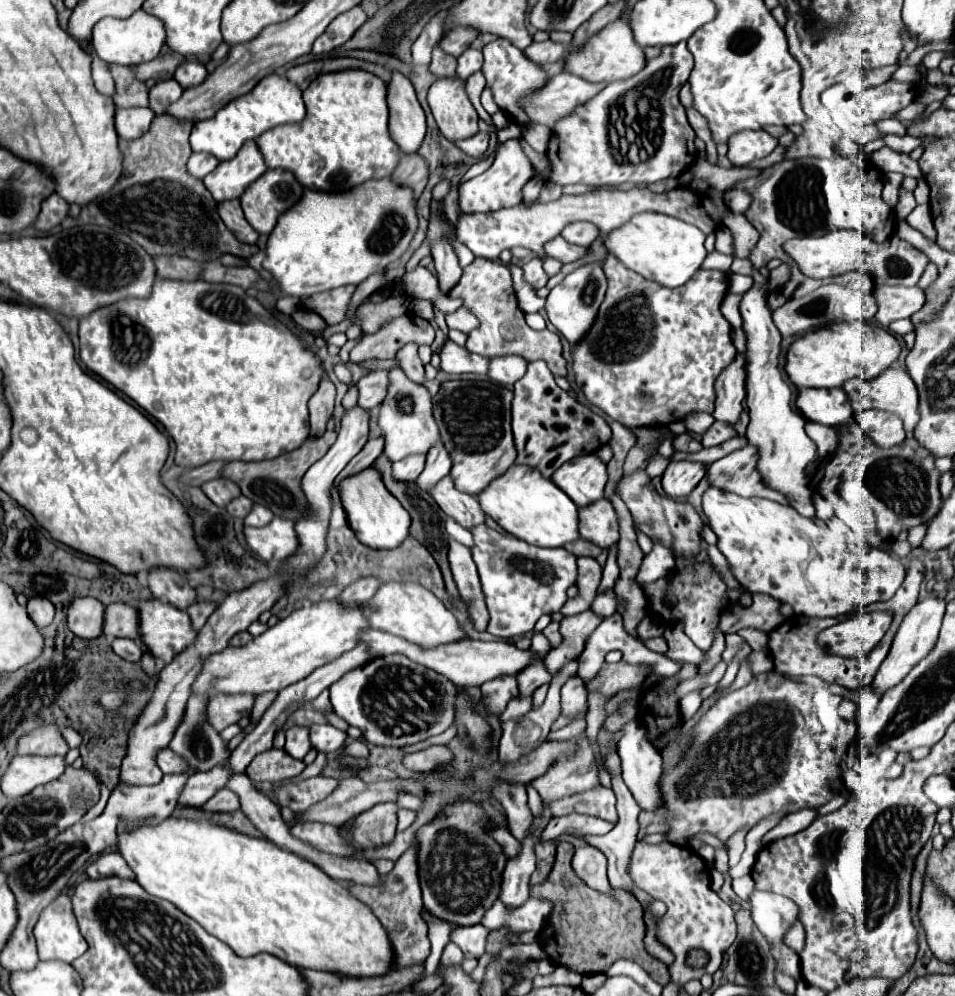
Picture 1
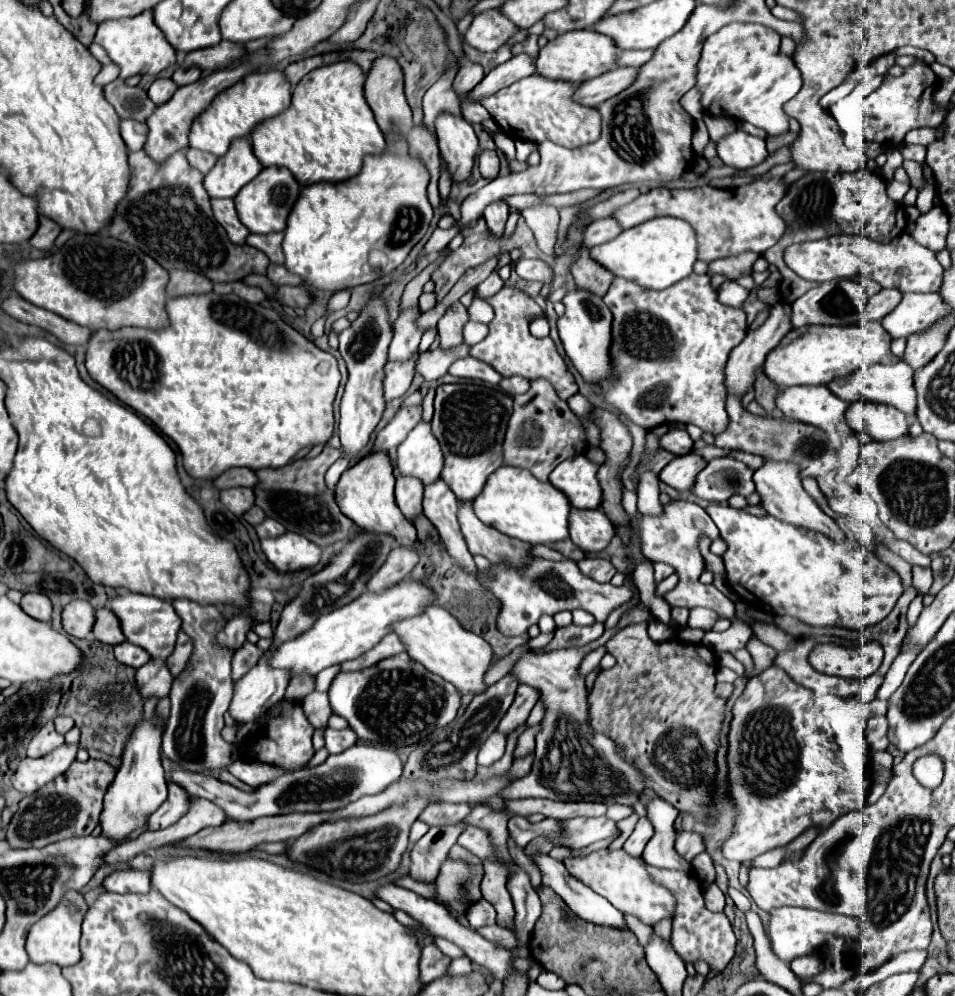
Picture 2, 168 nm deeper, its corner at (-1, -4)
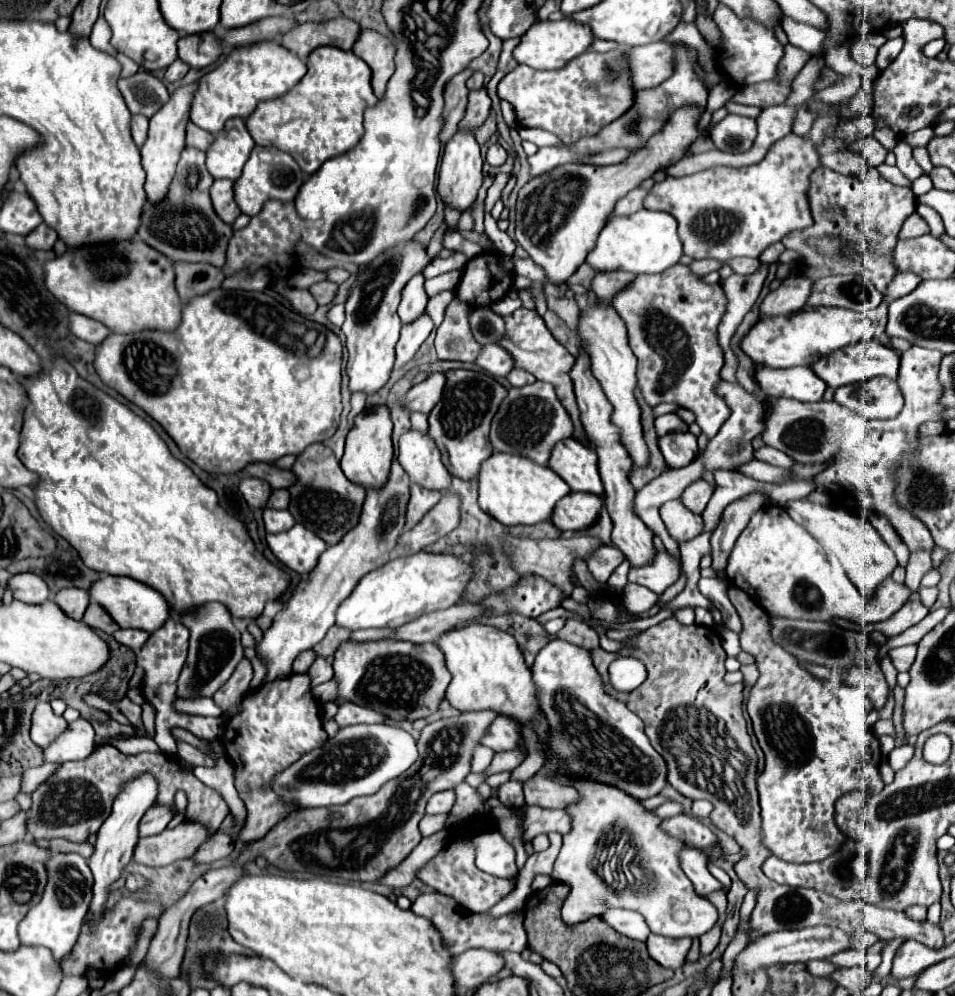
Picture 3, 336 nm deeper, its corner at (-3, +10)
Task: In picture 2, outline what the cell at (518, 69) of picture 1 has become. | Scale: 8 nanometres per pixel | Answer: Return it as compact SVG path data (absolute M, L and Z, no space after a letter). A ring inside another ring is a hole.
M534 74L482 100L482 106L492 114L500 130L512 136L512 140L530 138L530 142L536 142L536 144L544 140L552 140L560 146L576 148L576 146L584 146L588 142L598 140L602 130L602 120L596 108L584 108L582 104L576 104L576 100L572 100L572 88L576 88L576 84L548 80L544 76Z

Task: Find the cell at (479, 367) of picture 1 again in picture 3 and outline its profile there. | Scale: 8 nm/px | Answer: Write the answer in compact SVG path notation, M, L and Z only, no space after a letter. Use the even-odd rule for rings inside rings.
M486 344L476 356L476 364L496 378L506 376L512 370L510 354L506 354L506 350L502 350L498 344Z

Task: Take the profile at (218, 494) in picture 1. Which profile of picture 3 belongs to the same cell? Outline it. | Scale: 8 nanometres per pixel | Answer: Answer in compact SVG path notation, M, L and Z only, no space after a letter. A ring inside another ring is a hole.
M242 478L238 484L240 494L248 502L250 508L264 508L266 498L270 496L270 484L260 478Z

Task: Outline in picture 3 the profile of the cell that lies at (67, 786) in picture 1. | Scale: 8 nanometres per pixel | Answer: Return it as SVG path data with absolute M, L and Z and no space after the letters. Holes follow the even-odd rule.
M110 744L96 746L94 752L84 760L70 760L60 764L60 768L42 782L32 794L32 806L26 816L26 830L34 840L50 840L50 838L66 838L70 842L84 842L90 834L98 832L98 826L110 814L110 806L114 794L122 788L126 778L132 778L138 770L150 770L158 778L158 804L174 804L176 790L184 790L188 796L186 818L198 820L216 832L228 814L228 806L220 800L220 794L208 786L204 786L192 772L182 774L178 770L178 760L174 756L166 756L162 752L156 754L122 754Z

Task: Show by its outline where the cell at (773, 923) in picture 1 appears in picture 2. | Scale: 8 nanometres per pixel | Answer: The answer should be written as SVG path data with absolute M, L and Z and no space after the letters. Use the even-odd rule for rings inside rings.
M776 908L770 912L770 928L768 928L768 938L772 944L774 954L790 964L794 958L808 954L810 950L820 950L828 940L832 938L860 938L860 922L850 916L840 916L840 914L830 914L830 912L818 912L818 910L804 910L804 908Z

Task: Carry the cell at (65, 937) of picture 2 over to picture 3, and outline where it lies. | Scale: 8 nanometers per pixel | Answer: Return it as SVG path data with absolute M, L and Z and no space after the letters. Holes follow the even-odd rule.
M54 854L48 862L48 884L44 890L42 900L34 906L26 918L18 926L20 942L24 946L46 946L52 950L54 958L62 960L74 944L78 942L80 926L88 914L88 906L92 900L92 872L88 862L78 854Z

